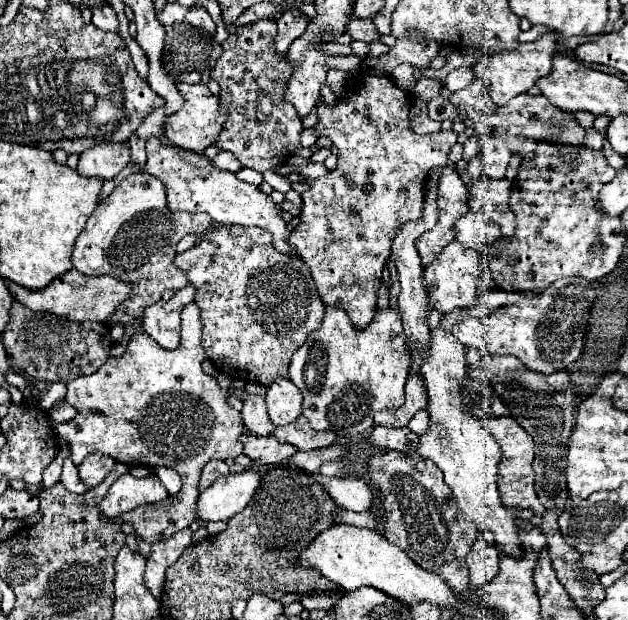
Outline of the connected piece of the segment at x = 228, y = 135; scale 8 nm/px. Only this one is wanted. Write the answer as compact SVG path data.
M268 19L244 25L222 43L224 53L212 69L212 79L220 86L219 102L228 114L216 145L222 151L232 151L244 167L260 173L288 161L300 147L302 131L302 119L282 99L292 69L286 57L278 57L274 51L276 31L276 23Z

